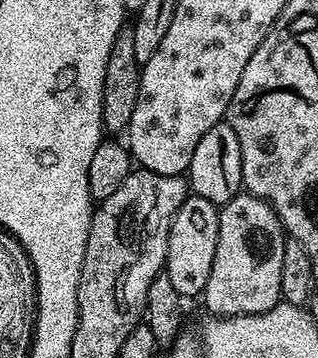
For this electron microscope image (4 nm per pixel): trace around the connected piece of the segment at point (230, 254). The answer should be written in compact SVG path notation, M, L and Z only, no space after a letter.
M241 192L219 207L218 248L214 268L202 302L208 305L208 314L222 318L270 312L282 300L282 264L286 231L280 217L266 200Z

